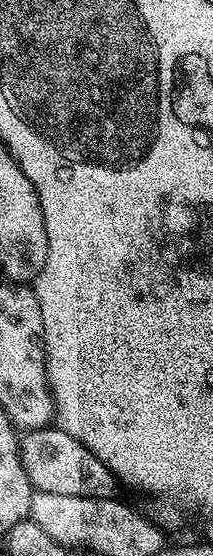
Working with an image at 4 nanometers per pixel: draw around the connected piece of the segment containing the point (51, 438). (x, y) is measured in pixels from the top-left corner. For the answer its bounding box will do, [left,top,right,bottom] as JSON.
[20,426,120,498]

